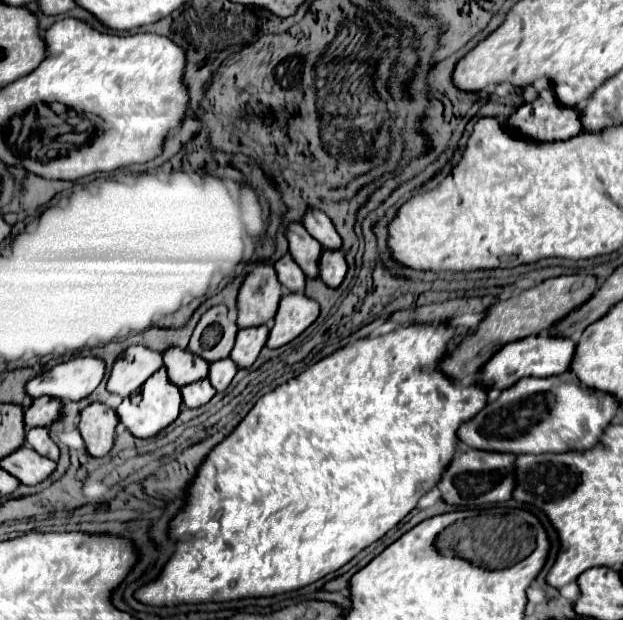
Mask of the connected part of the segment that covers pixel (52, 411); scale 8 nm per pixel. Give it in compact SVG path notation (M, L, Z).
M38 397L34 403L26 409L26 427L48 427L62 419L64 403L58 397Z

